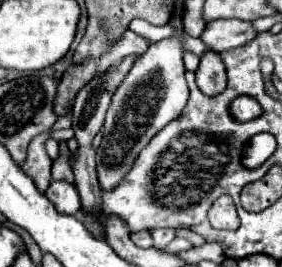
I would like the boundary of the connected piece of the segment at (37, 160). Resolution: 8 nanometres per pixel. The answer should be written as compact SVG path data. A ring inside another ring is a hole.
M41 134L41 136L31 140L29 152L27 152L27 160L21 166L23 172L33 178L33 182L35 182L39 192L45 192L49 182L51 182L51 158L47 156L47 152L43 148L43 142L47 138L49 138L47 134Z

